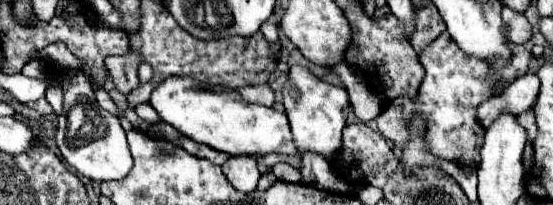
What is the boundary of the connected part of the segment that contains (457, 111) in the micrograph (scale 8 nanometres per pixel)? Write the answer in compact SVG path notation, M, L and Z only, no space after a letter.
M444 31L440 33L422 53L420 53L420 63L426 69L426 77L420 85L420 91L416 99L411 100L407 97L398 97L394 101L390 101L390 105L378 115L378 129L386 139L394 141L394 153L398 153L400 145L404 145L404 141L410 137L408 131L408 119L416 113L424 113L426 121L428 121L428 131L426 131L426 141L430 145L430 149L434 149L434 155L460 163L460 165L468 165L468 167L478 167L480 165L480 147L484 143L484 127L478 123L476 119L476 107L490 99L492 89L486 87L486 81L482 77L486 77L488 73L488 65L482 63L476 57L470 57L466 53L462 53L458 49L458 45L454 43L454 39Z

